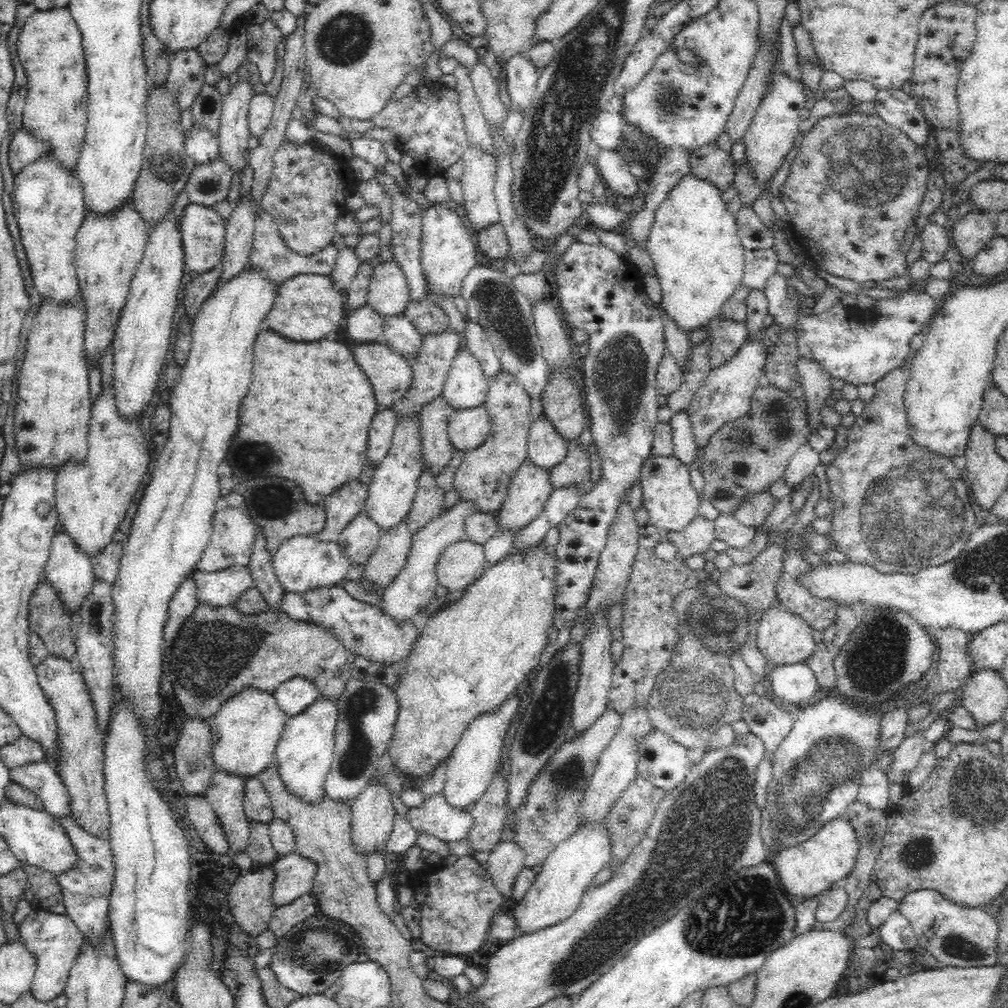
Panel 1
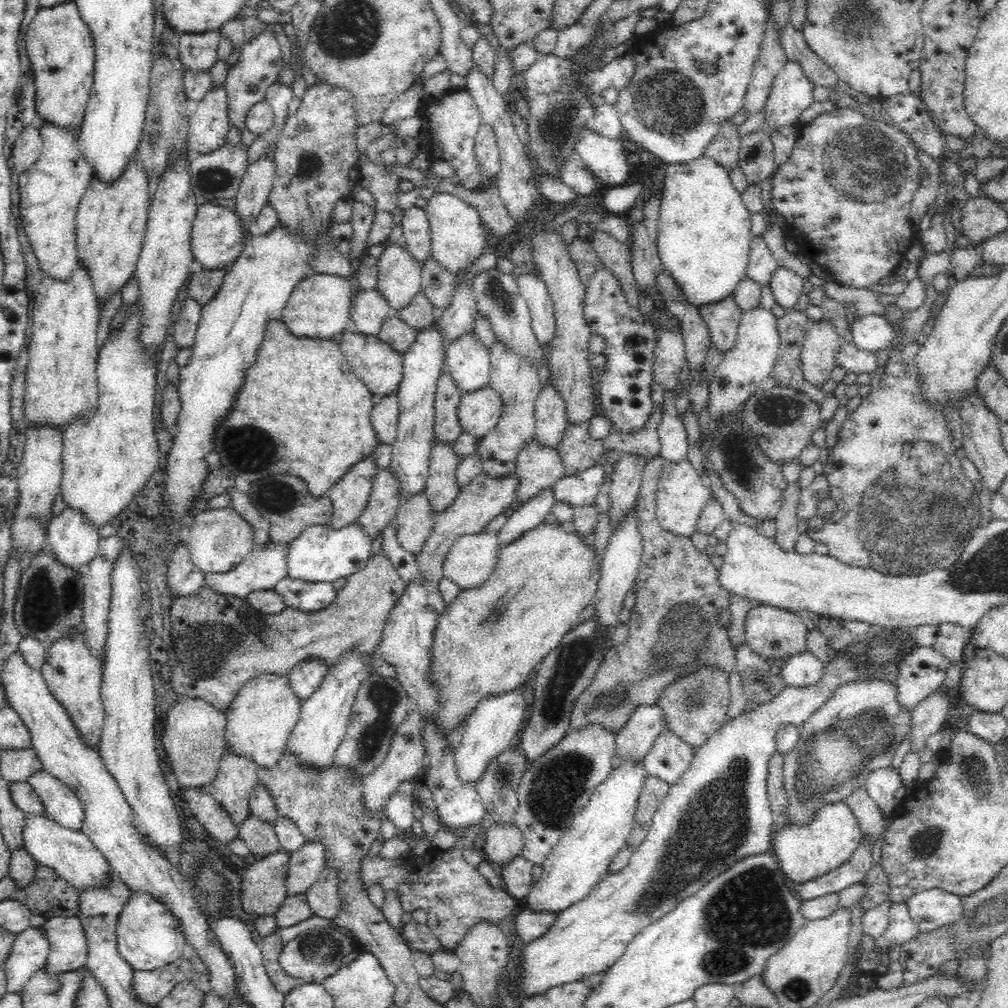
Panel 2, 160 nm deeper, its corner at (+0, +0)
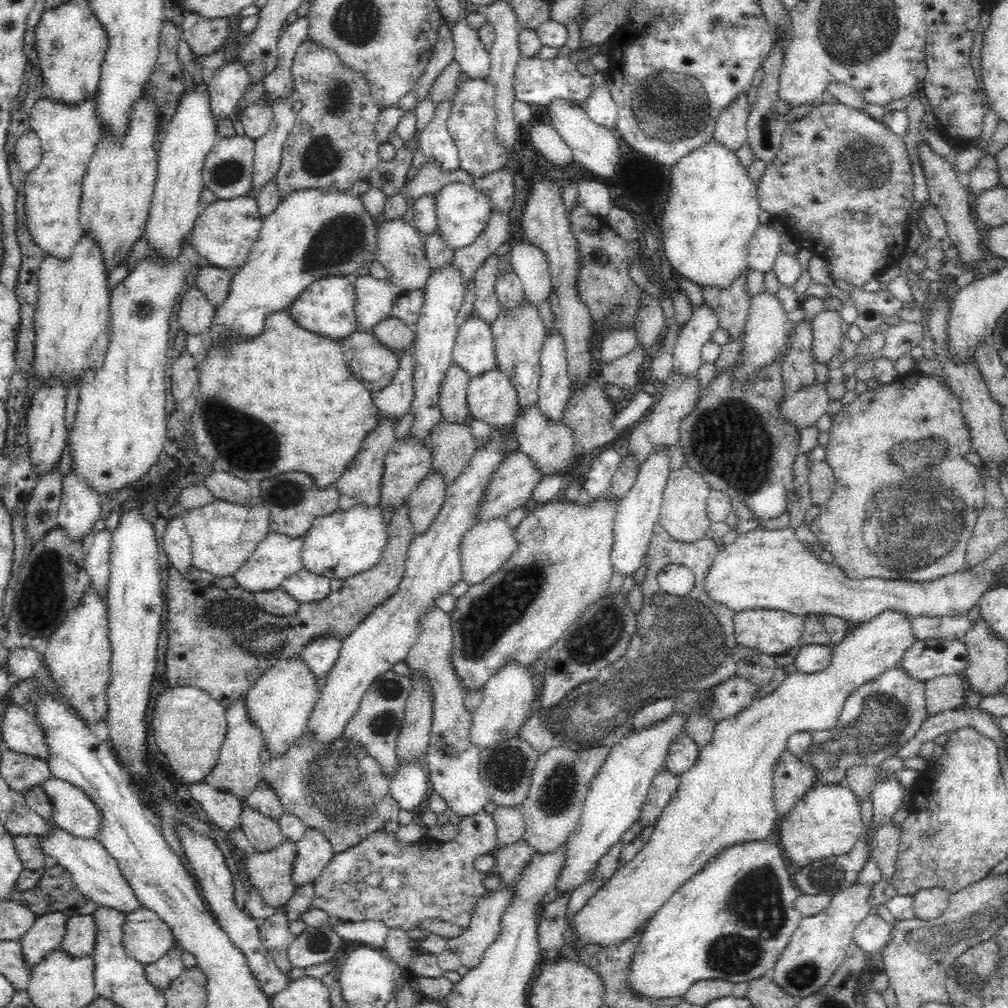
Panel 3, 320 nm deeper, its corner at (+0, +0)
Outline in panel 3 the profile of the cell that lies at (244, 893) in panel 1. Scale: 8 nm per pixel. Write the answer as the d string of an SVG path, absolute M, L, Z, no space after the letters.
M286 838L272 850L247 855L245 866L249 882L268 906L275 909L285 906L294 896L297 887L292 881L292 871L296 857L297 844Z

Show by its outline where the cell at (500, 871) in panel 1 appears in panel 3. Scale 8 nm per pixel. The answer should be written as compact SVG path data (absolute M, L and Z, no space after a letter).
M497 806L493 812L493 820L496 824L498 847L523 838L525 821L521 807Z

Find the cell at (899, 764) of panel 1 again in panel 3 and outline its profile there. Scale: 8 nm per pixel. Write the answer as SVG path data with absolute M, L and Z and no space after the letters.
M963 673L938 674L925 682L929 716L958 708L965 702L967 681Z

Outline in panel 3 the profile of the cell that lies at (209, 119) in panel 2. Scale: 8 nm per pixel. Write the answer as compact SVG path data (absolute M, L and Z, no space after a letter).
M239 59L230 60L217 68L206 81L215 119L229 118L236 111L251 80L246 67Z

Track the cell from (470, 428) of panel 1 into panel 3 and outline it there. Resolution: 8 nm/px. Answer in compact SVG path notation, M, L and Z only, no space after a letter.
M499 366L471 378L467 394L470 418L482 420L491 428L512 425L520 412L515 384Z

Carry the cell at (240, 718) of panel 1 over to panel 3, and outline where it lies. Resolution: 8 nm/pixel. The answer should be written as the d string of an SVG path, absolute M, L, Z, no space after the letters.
M298 653L297 656L275 661L272 668L249 688L245 694L248 716L251 716L252 722L260 729L264 745L268 746L272 757L285 754L305 733L309 716L323 686L324 680L314 676L311 668L301 658L301 653Z

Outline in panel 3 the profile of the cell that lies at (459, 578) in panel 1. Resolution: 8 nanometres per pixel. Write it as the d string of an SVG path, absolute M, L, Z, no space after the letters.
M505 516L480 520L471 526L464 534L460 546L463 580L466 580L469 585L480 584L511 558L518 548L515 530L516 527L508 524Z

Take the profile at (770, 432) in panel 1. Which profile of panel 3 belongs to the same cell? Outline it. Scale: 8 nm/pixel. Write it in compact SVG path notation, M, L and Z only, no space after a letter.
M816 381L798 392L786 392L783 400L780 413L801 431L806 426L818 423L822 415L828 412L831 398L826 382Z

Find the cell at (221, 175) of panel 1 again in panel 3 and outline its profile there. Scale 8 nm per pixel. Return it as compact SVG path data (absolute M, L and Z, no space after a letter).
M246 134L231 137L220 137L207 154L201 177L203 186L208 186L217 198L235 199L246 196L253 187L253 158L255 155L255 139Z

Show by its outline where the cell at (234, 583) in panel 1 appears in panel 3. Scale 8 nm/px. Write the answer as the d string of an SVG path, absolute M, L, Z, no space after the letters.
M276 532L268 533L258 544L256 551L252 552L249 559L233 574L236 582L252 593L280 589L288 576L303 569L301 552L304 542L304 537L292 537Z

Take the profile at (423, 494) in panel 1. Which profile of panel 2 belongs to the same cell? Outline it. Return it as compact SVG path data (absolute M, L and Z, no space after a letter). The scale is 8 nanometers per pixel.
M438 439L432 443L425 493L433 510L438 512L451 505L461 491L456 480L456 471L463 457L455 452L454 445L455 442Z

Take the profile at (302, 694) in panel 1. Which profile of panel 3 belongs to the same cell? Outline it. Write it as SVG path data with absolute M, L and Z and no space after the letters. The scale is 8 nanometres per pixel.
M322 634L312 638L302 649L301 658L311 668L314 676L324 680L338 660L344 638L335 634Z

